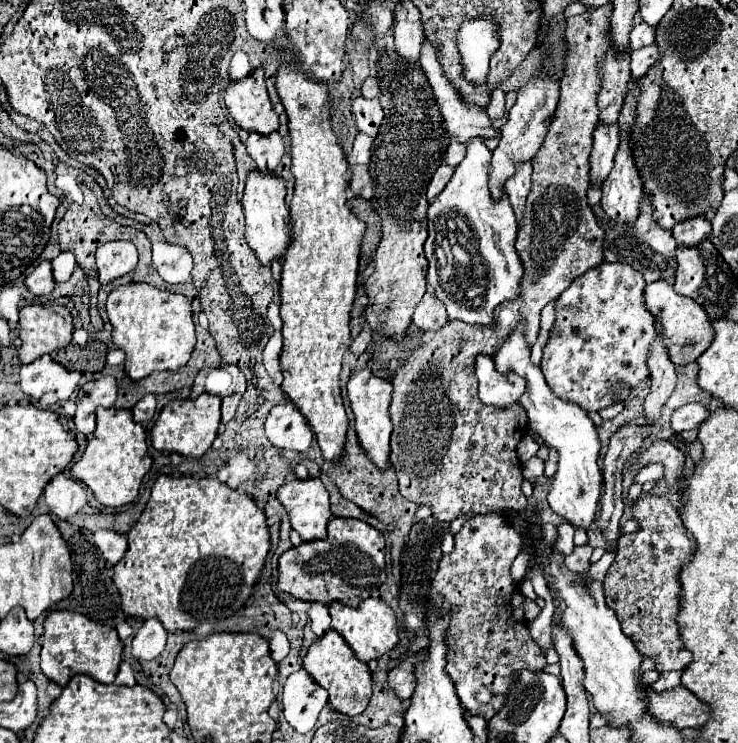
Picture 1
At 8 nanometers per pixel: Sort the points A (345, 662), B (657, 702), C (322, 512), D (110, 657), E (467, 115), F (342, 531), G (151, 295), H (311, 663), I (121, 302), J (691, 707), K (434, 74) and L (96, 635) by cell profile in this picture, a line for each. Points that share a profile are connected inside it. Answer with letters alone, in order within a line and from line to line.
A H
B J
C
D L
E K
F
G I

